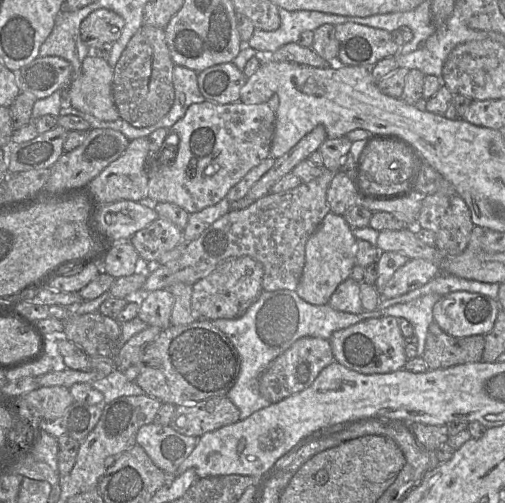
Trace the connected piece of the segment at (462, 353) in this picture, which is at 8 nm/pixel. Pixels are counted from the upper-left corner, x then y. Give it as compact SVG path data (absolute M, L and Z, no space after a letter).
M432 322L428 328L422 358L430 370L444 369L482 361L484 346L484 335L453 337Z

